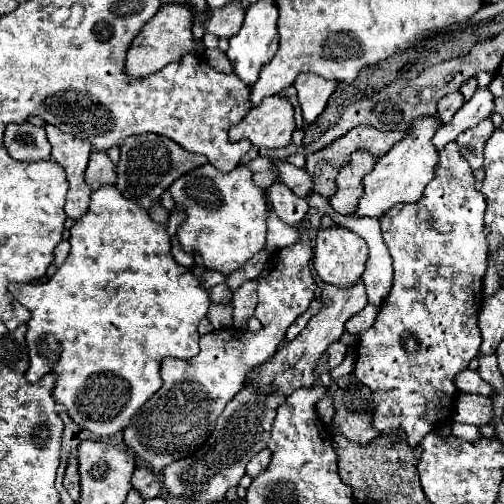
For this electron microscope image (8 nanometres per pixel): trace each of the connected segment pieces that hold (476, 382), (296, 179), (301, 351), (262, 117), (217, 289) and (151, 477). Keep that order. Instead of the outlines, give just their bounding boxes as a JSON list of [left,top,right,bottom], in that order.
[[456,369,494,397],[274,161,312,197],[248,281,368,397],[230,97,294,149],[208,283,232,303],[132,469,162,499]]

